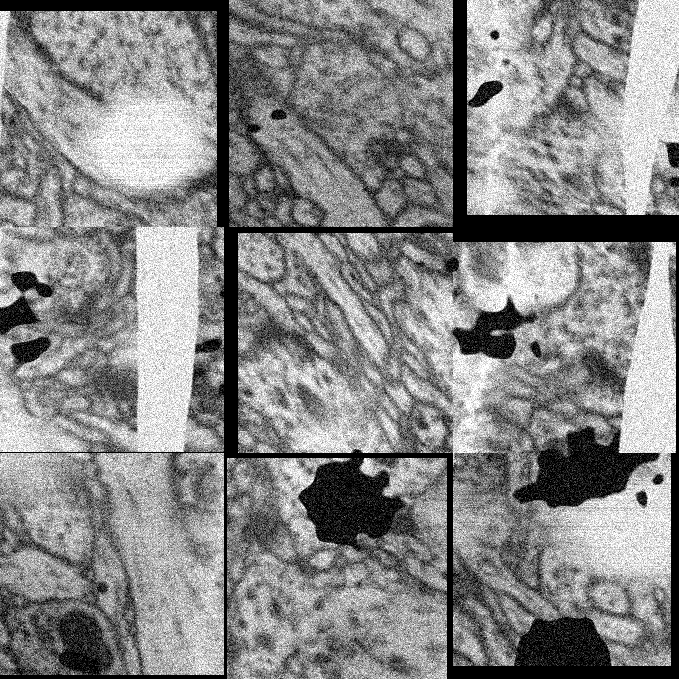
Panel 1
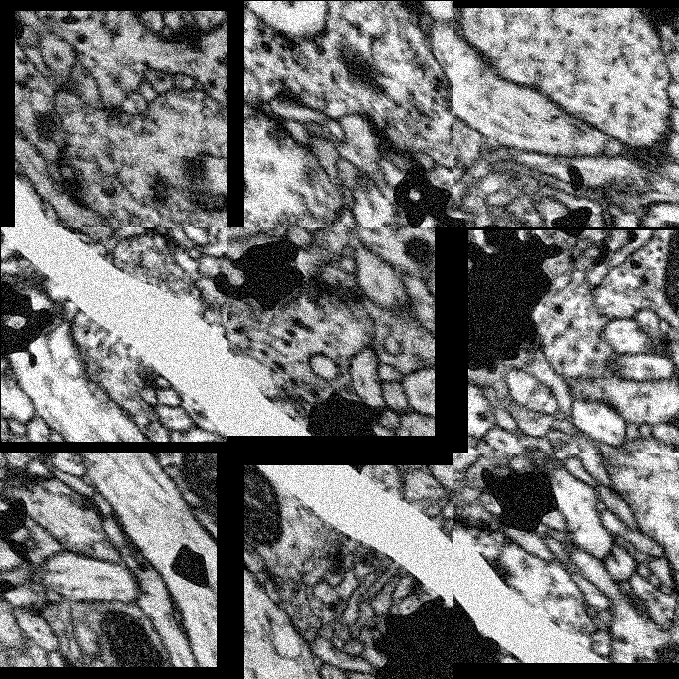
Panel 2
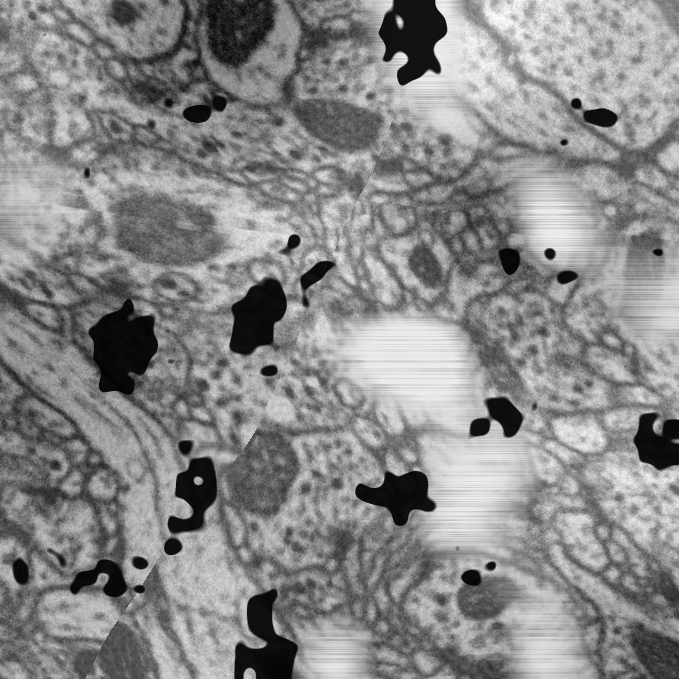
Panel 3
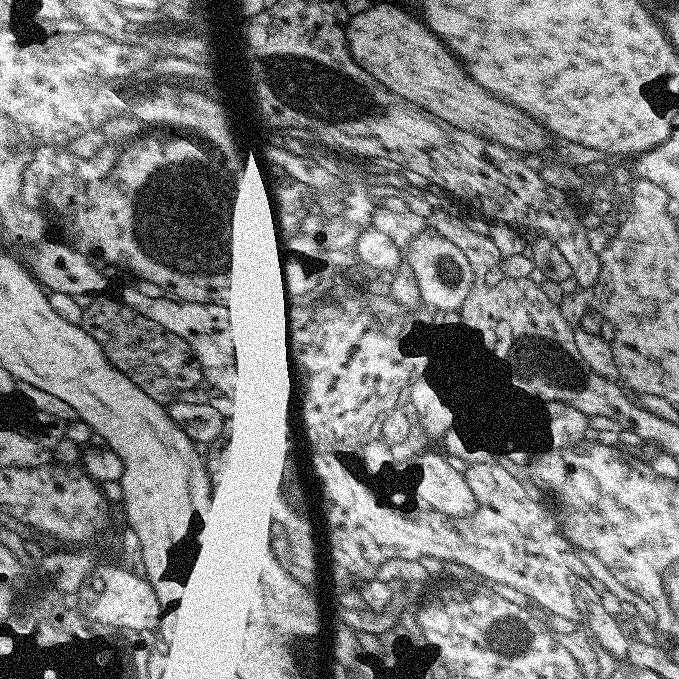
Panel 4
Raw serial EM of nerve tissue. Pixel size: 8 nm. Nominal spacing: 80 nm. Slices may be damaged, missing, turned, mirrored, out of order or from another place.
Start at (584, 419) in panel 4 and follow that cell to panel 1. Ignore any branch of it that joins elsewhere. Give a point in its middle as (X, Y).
(360, 238)

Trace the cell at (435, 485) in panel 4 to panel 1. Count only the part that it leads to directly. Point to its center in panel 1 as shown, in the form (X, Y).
(252, 251)

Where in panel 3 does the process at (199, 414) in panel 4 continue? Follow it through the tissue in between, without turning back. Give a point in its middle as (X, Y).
(191, 434)

